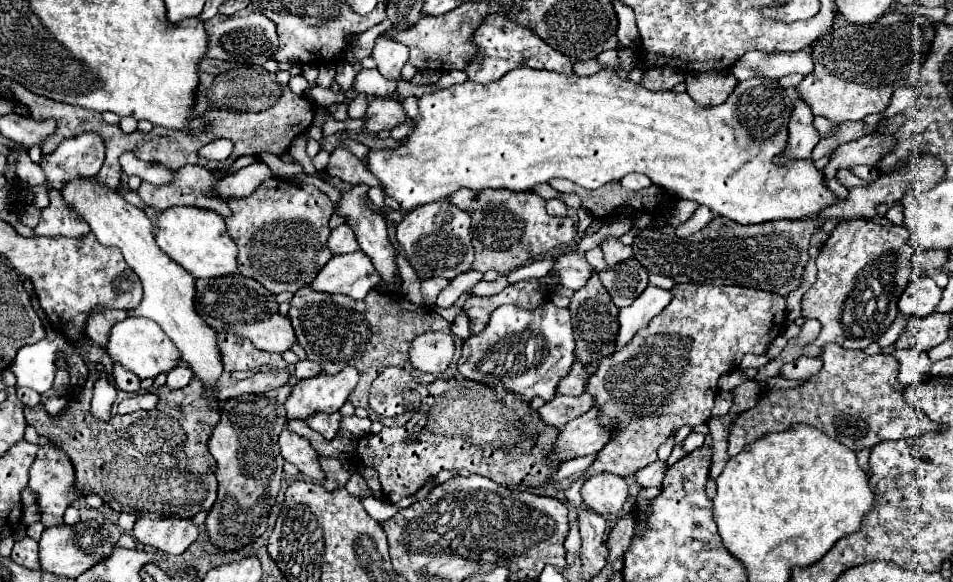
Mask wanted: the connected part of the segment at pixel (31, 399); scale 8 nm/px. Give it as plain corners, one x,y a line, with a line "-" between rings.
17,388
16,395
18,398
23,398
23,403
28,406
35,406
40,403
41,396
39,393
28,388

